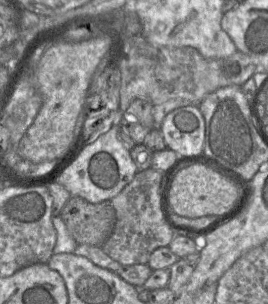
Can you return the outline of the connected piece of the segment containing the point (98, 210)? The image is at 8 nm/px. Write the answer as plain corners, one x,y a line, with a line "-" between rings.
71,196
60,214
76,243
102,247
113,232
116,214
110,200
93,204

